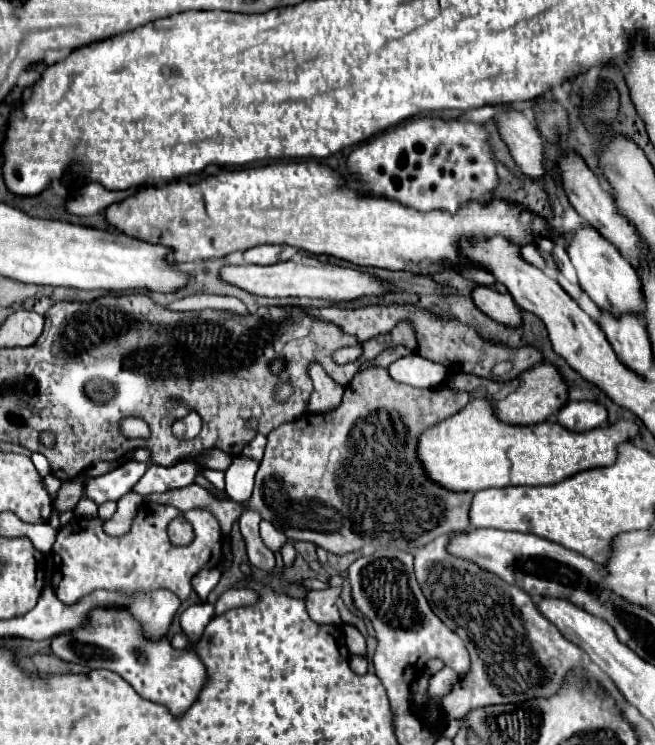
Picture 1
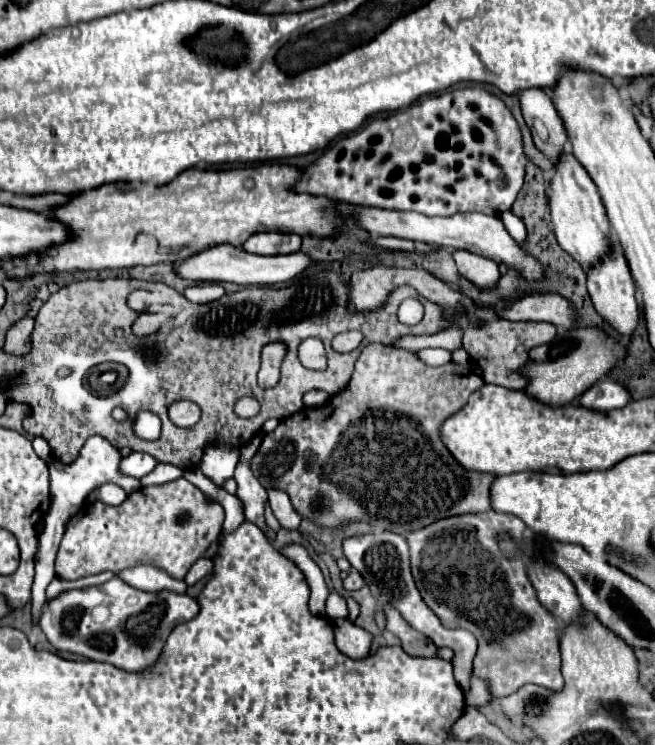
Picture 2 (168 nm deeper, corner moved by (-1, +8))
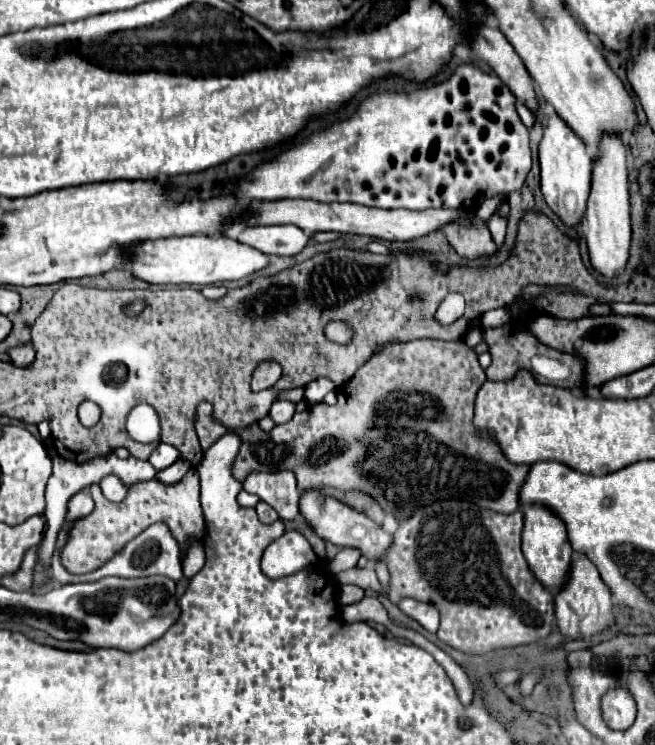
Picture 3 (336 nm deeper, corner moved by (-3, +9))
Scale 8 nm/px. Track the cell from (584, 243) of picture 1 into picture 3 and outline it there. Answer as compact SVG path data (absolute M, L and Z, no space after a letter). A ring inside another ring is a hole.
M550 114L544 122L544 136L540 142L540 168L542 168L542 194L548 206L560 216L568 226L578 224L586 212L586 200L590 196L592 182L592 156L584 148L584 142L560 116Z

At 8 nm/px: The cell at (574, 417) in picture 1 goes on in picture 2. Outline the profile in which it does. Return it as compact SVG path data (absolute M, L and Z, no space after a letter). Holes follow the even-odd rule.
M602 379L602 381L594 383L586 393L580 395L578 405L592 409L592 411L606 413L606 411L624 407L628 401L630 401L630 395L620 383L616 383L612 379Z

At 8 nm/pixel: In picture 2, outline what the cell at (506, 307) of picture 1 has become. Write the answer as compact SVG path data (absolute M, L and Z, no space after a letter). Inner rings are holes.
M454 251L452 253L458 271L462 277L466 277L470 283L474 283L480 291L494 291L500 279L500 271L498 265L494 265L494 261L468 253L468 251Z

